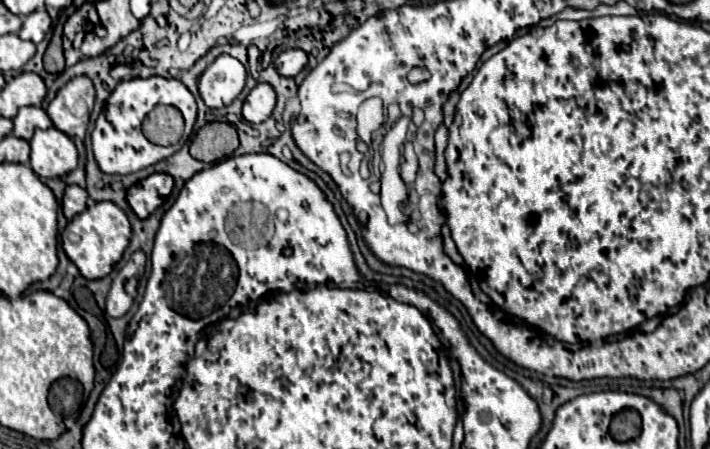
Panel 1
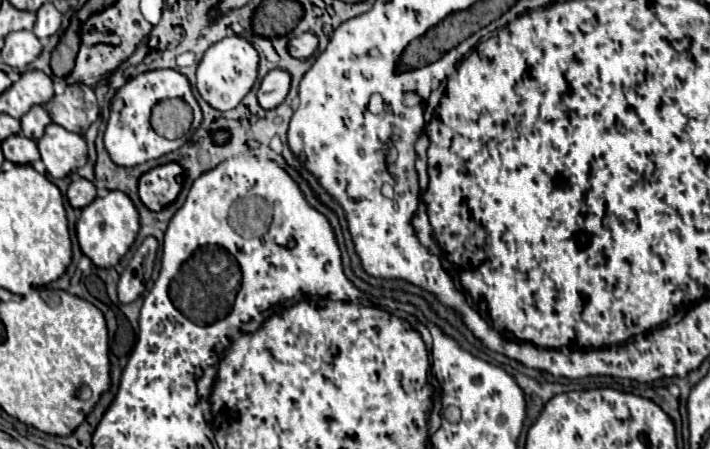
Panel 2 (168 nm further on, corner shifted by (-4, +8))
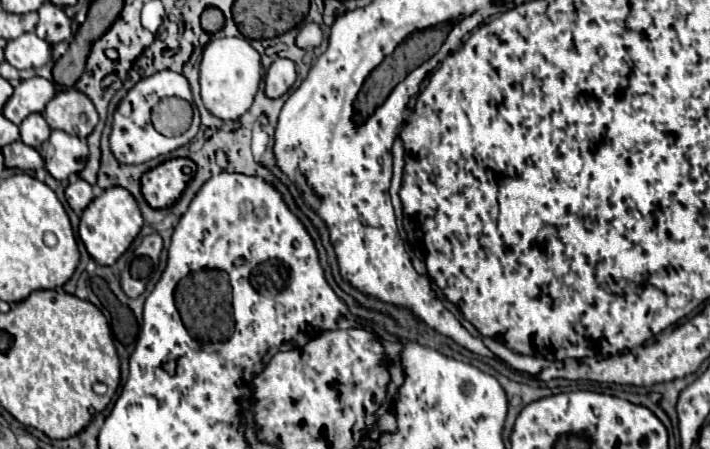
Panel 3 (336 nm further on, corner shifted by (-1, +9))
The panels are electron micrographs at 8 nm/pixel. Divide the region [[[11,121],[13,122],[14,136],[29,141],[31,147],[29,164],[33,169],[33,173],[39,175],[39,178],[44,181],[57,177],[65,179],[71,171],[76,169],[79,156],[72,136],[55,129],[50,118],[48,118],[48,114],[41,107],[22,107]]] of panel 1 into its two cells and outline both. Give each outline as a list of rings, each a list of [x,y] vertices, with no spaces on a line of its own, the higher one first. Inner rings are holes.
[[[25,106],[18,110],[13,122],[13,134],[19,139],[29,141],[37,129],[48,129],[52,126],[48,114],[41,107]]]
[[[54,126],[37,129],[29,144],[30,167],[44,181],[57,177],[65,179],[78,165],[78,150],[72,136]]]

